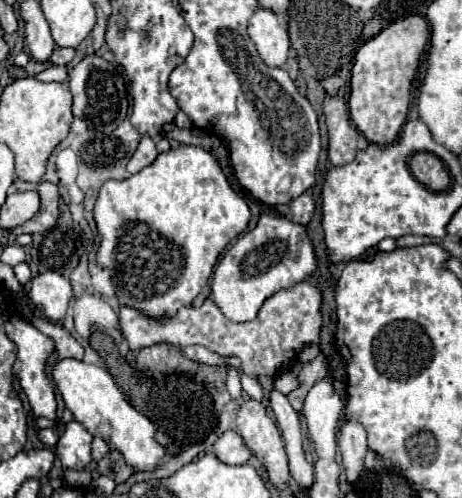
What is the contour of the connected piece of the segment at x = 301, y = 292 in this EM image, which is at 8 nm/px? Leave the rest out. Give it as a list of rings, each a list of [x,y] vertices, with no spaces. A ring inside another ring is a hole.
[[[303,280],[301,284],[295,284],[289,290],[279,290],[277,294],[267,298],[257,318],[245,324],[235,324],[227,320],[209,300],[197,308],[185,306],[179,310],[177,318],[165,322],[147,318],[139,310],[123,306],[119,308],[119,322],[121,322],[121,334],[129,342],[131,350],[141,350],[159,342],[167,342],[179,348],[201,344],[223,356],[239,356],[245,374],[277,378],[283,372],[283,360],[297,356],[305,344],[319,342],[319,330],[321,330],[319,308],[321,308],[321,292],[317,290],[315,284],[307,284],[307,280]]]

